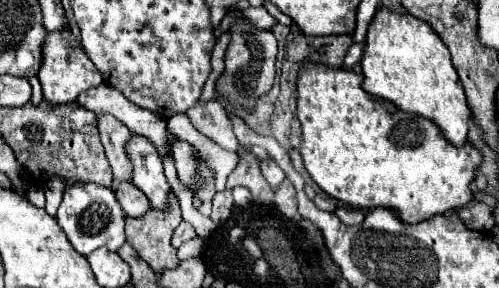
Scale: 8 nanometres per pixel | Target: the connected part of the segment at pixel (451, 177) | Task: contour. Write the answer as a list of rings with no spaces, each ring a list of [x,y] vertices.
[[[306,63],[304,71],[298,75],[296,91],[296,117],[302,125],[300,153],[310,177],[328,195],[356,209],[370,209],[372,205],[396,209],[400,219],[406,223],[418,223],[438,213],[452,213],[472,199],[470,183],[476,167],[482,161],[478,149],[474,149],[470,143],[464,147],[454,147],[428,119],[402,113],[392,107],[392,103],[368,95],[362,89],[362,77],[358,73]]]

